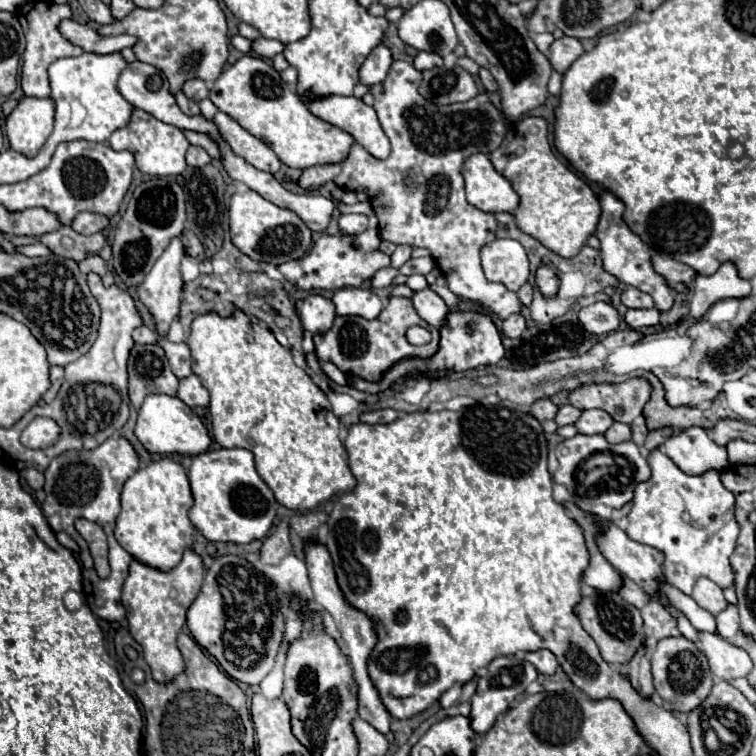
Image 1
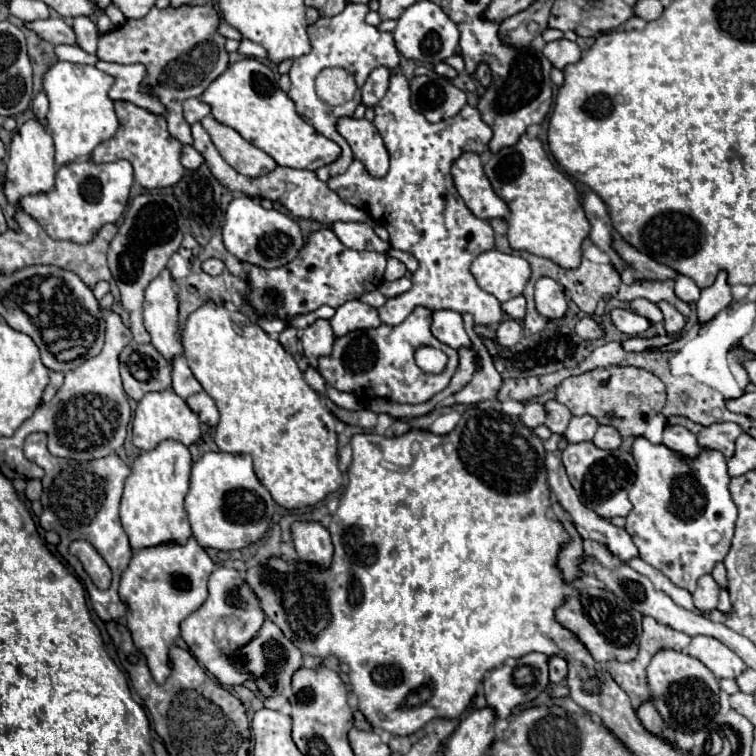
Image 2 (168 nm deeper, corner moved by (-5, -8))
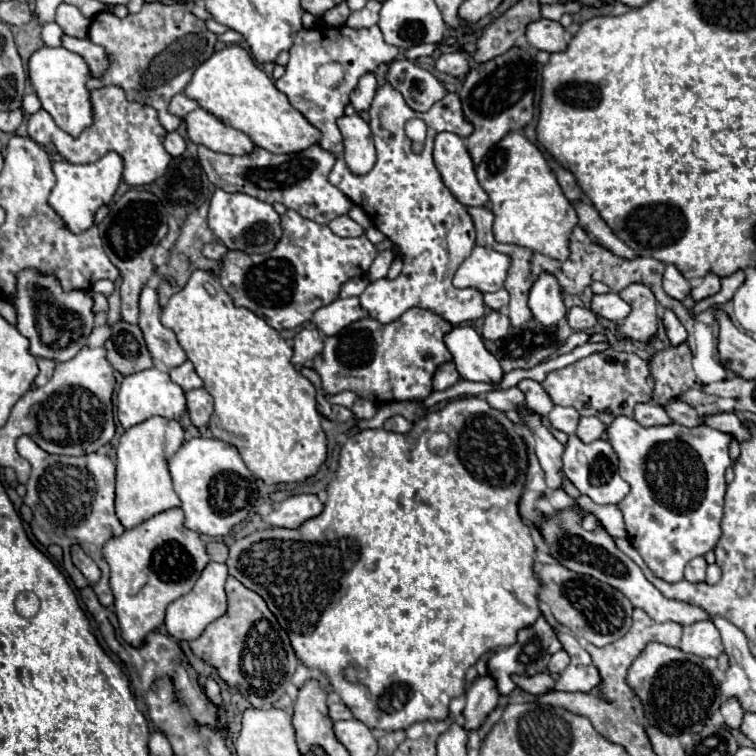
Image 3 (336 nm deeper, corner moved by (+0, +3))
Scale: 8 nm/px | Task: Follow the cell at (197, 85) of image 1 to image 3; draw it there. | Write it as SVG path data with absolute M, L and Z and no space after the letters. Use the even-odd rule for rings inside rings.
M180 92L180 94L176 94L176 96L172 98L168 110L170 110L172 114L184 118L188 112L192 112L192 110L196 110L196 108L198 108L198 102L192 100L192 98L188 98L184 92Z

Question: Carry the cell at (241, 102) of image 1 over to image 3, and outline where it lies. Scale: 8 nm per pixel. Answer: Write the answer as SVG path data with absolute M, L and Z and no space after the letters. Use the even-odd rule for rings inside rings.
M226 46L214 52L204 64L200 64L184 90L186 96L196 100L200 108L214 114L226 126L232 126L250 140L274 154L294 154L302 152L314 144L320 144L322 132L314 128L276 88L264 70L256 66L252 56L242 46Z

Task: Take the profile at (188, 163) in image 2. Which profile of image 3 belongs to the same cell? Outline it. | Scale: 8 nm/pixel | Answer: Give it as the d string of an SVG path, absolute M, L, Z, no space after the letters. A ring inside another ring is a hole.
M170 132L166 138L164 138L164 148L170 156L180 156L184 150L186 150L186 138L182 138L178 132Z

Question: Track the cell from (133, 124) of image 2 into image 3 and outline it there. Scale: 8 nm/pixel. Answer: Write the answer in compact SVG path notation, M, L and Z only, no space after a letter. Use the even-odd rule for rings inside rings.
M102 86L92 90L92 106L94 106L94 124L86 128L78 138L68 136L64 130L56 128L52 116L46 110L38 110L28 120L28 134L38 144L54 142L58 152L72 164L96 162L106 152L114 150L124 158L124 180L132 186L144 186L154 182L156 178L166 174L172 156L164 150L162 140L166 138L166 130L158 122L158 112L146 104L130 102L122 88L118 86Z

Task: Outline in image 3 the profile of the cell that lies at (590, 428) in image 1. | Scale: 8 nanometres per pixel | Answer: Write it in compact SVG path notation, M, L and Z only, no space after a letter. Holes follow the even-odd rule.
M554 406L552 412L548 414L550 422L554 428L566 432L566 434L574 434L576 432L576 426L578 426L578 420L580 420L580 414L576 408L564 408L564 406Z

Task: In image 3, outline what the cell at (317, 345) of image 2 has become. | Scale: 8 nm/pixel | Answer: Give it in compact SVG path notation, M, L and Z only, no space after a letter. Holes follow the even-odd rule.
M302 328L294 336L294 356L292 356L294 364L306 364L320 352L322 352L322 338L318 328Z

